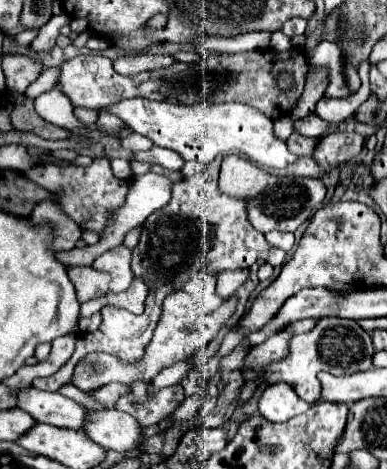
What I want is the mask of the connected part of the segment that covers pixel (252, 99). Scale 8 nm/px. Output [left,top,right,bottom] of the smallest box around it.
[56,47,306,119]

